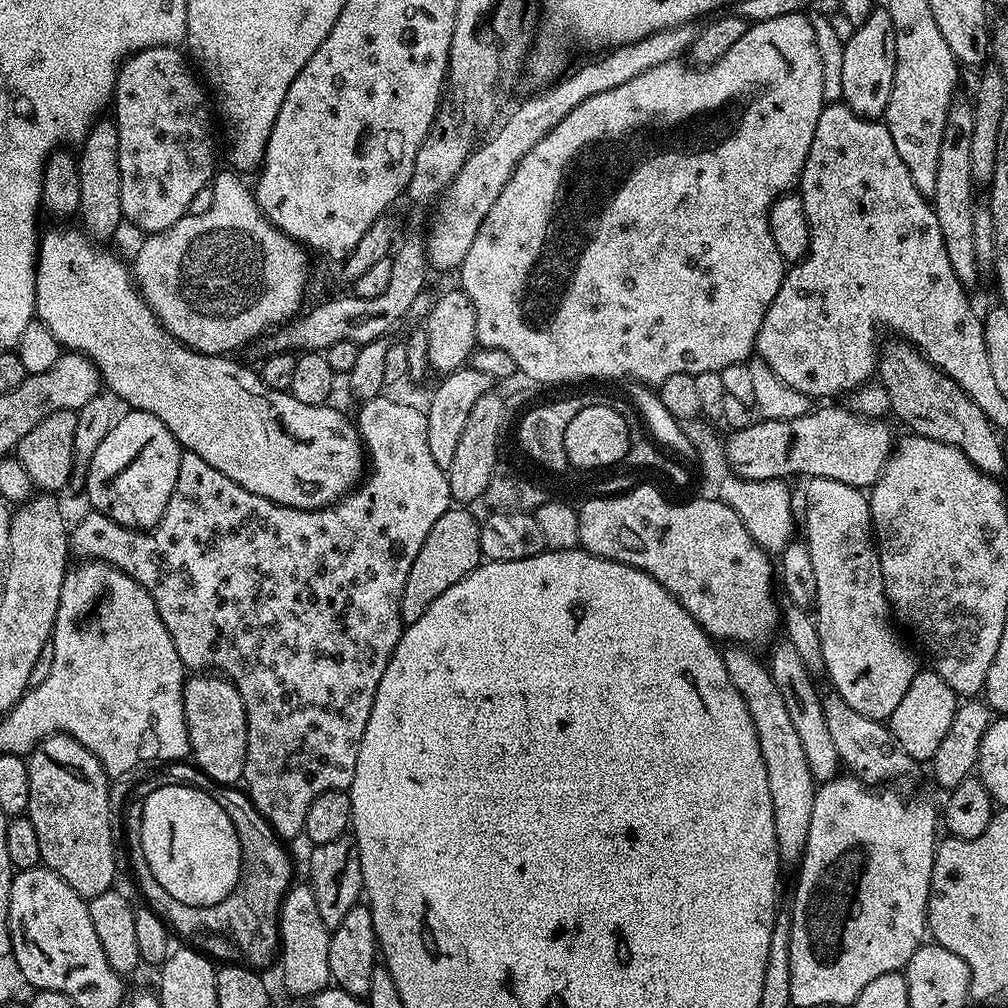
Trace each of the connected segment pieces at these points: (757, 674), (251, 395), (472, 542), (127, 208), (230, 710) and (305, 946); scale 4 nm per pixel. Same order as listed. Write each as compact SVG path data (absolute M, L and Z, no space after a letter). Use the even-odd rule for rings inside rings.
M732 642L723 649L722 655L726 674L730 674L730 682L734 682L734 686L742 694L746 710L750 710L750 718L754 718L754 730L758 730L758 746L762 750L762 762L766 762L766 782L770 782L770 802L774 806L774 834L778 842L780 863L784 866L788 864L796 866L799 865L800 857L804 855L806 838L810 834L810 810L814 810L818 784L810 774L806 753L802 751L802 742L794 731L794 721L790 719L782 694L778 694L778 686L774 686L774 678L769 667L763 659L759 660L752 652L755 651L751 647Z
M79 227L77 229L52 228L45 236L43 233L39 237L36 258L35 319L39 323L45 324L50 330L50 334L54 334L56 341L65 349L81 352L83 356L87 356L96 365L96 369L100 371L103 387L113 397L119 398L121 396L128 403L129 409L154 414L154 418L158 418L158 422L162 422L168 427L170 434L174 434L174 438L180 443L181 449L198 454L198 458L202 458L202 462L210 462L210 466L214 466L214 470L226 474L226 478L238 482L238 486L242 486L262 498L272 500L275 504L281 504L287 508L326 508L335 504L341 496L347 496L356 487L366 468L366 453L364 444L360 440L360 431L349 417L347 420L338 409L332 408L333 406L328 404L298 402L298 398L294 398L291 391L279 392L270 386L266 386L266 382L262 382L260 373L255 367L247 368L246 365L232 360L236 358L231 355L211 356L187 348L181 340L174 338L160 325L160 321L152 313L152 307L140 295L131 267L127 263L123 264L114 253L103 252L102 249L96 247L100 247L97 241Z
M464 506L449 508L442 518L438 518L438 522L434 522L430 534L426 534L426 542L422 542L422 550L418 550L418 558L414 558L410 574L406 574L406 586L402 586L400 619L405 625L418 622L434 598L446 594L450 586L462 582L462 578L480 567L480 520L472 517L468 511Z
M176 46L144 48L129 56L116 74L114 119L118 130L118 174L122 178L122 210L124 220L141 228L141 233L144 234L166 230L174 226L174 222L189 215L193 207L191 204L199 198L203 188L205 191L211 185L212 177L218 171L216 136L212 133L214 112L197 73L188 69L189 61L185 53L180 51Z
M192 674L184 681L184 713L188 741L192 747L190 756L209 781L225 786L236 786L243 781L246 766L246 706L242 694L230 681L219 674Z
M307 882L293 883L280 907L280 943L278 964L284 975L284 988L292 996L315 997L316 993L329 987L328 937L330 930L318 915L318 902L314 902L312 886Z

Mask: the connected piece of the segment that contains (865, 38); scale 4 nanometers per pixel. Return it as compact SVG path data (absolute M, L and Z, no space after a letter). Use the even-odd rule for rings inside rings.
M873 7L870 18L856 25L854 34L844 41L842 50L842 100L850 110L868 120L880 120L890 102L890 90L894 90L894 66L896 65L896 35L894 18L887 7Z

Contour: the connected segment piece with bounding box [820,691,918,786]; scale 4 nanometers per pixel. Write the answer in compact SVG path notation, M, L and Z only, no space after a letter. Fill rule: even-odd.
M825 691L821 695L822 714L826 714L826 727L830 730L834 747L838 749L841 765L869 786L884 786L887 780L900 780L918 768L918 762L898 746L891 728L883 720L866 718L850 706L848 696Z

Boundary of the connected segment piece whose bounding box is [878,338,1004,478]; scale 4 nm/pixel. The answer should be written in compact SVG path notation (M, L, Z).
M892 338L885 348L883 345L879 349L878 380L883 384L886 394L890 398L891 415L893 417L896 415L908 427L908 430L917 436L934 438L938 442L946 442L950 446L962 450L962 454L966 454L966 458L970 458L970 462L979 472L997 478L1003 477L1004 448L1000 445L999 438L996 437L998 435L997 429L986 418L986 414L982 414L982 410L978 410L976 403L947 374L934 367L920 353L920 349L903 338Z

